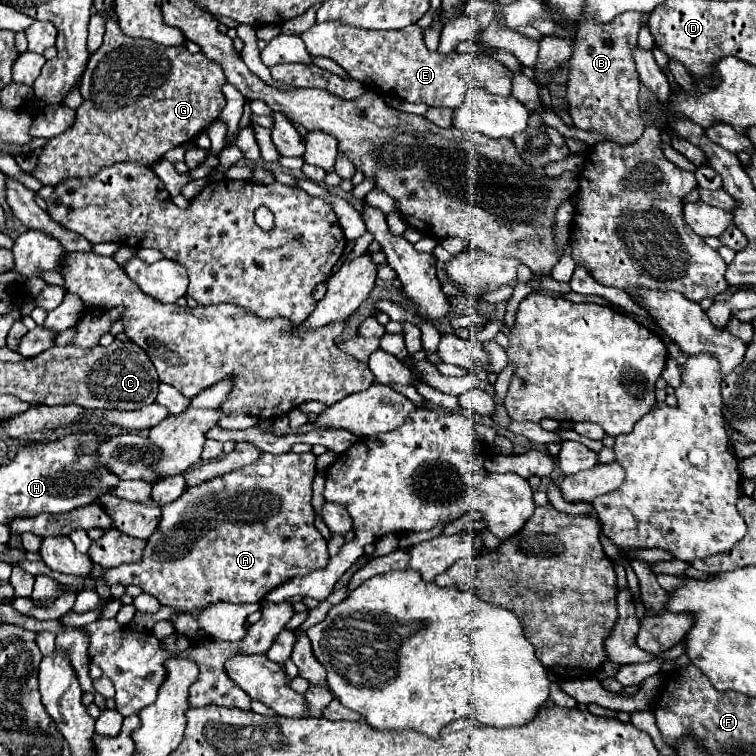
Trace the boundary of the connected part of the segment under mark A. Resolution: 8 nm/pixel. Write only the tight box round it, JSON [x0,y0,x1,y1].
[101,452,329,616]

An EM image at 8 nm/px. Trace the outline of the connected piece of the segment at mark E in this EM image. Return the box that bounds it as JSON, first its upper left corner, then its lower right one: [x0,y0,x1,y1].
[301,22,511,108]

